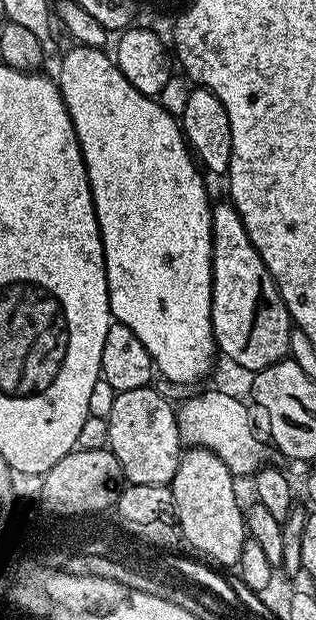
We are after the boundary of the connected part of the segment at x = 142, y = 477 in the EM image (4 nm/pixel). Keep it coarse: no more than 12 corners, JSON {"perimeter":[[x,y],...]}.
{"perimeter":[[155,387],[116,393],[107,448],[122,480],[170,485],[185,444]]}

